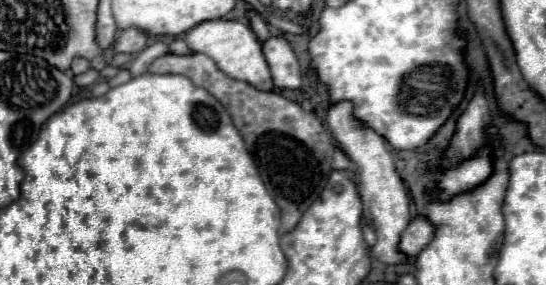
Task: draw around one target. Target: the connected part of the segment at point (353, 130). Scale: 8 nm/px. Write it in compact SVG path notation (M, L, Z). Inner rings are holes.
M349 101L331 105L327 111L327 127L331 129L335 141L339 143L339 147L347 153L347 157L357 165L359 171L359 181L361 181L361 199L363 199L363 215L369 223L369 227L375 231L377 241L371 247L371 255L385 263L385 265L399 265L399 263L407 263L407 255L403 255L399 251L399 239L401 233L405 231L405 227L411 221L409 215L409 201L401 183L399 173L395 171L393 165L393 157L387 149L387 143L381 135L377 135L371 129L361 127L361 123L353 117L351 113L353 105Z

